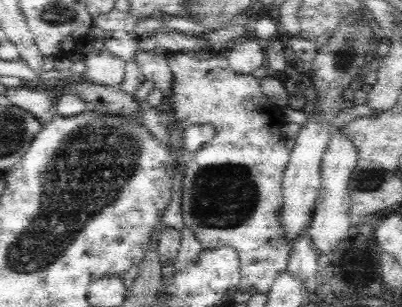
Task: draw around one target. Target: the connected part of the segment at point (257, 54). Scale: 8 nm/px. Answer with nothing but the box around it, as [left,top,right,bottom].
[225,38,267,74]

